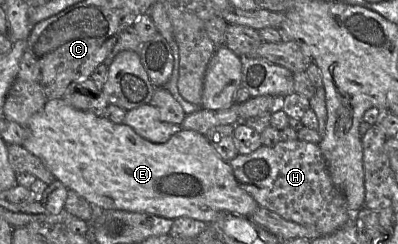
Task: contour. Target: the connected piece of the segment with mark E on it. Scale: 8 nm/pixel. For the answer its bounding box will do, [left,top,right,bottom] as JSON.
[22,99,259,227]

